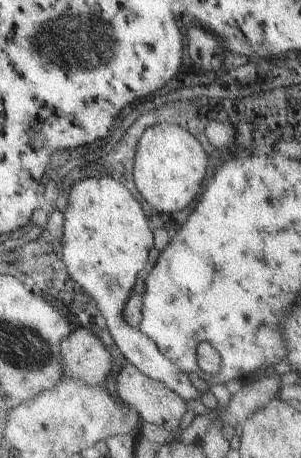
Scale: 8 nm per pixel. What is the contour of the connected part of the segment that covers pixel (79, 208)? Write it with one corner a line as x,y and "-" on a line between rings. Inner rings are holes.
88,177
72,185
62,223
62,263
68,275
84,289
84,293
97,305
104,318
114,345
125,361
141,374
163,383
185,402
198,399
187,373
181,372
164,357
139,329
127,324
121,316
124,301
136,279
136,273
145,266
148,250
152,247
152,231
140,203
120,183
110,177

